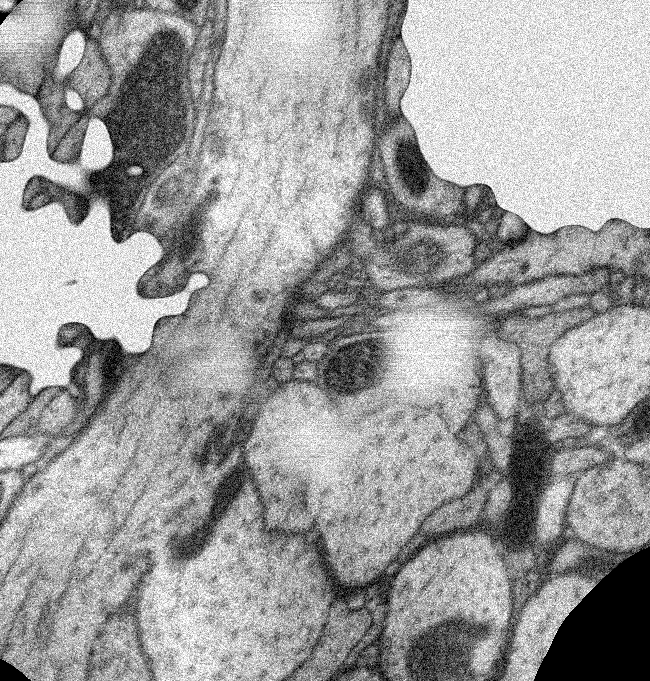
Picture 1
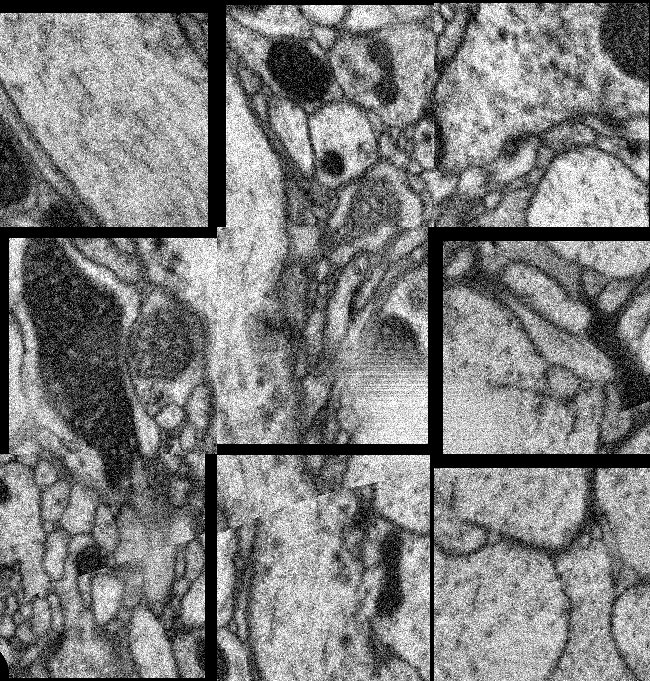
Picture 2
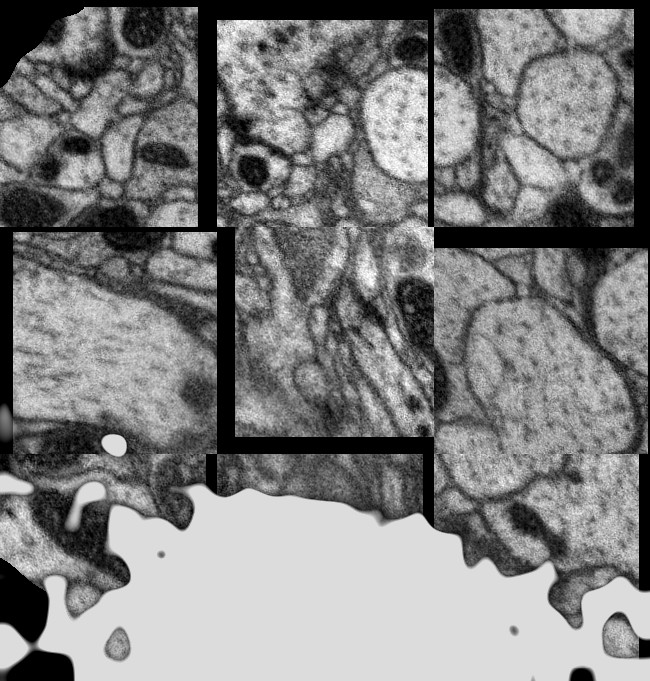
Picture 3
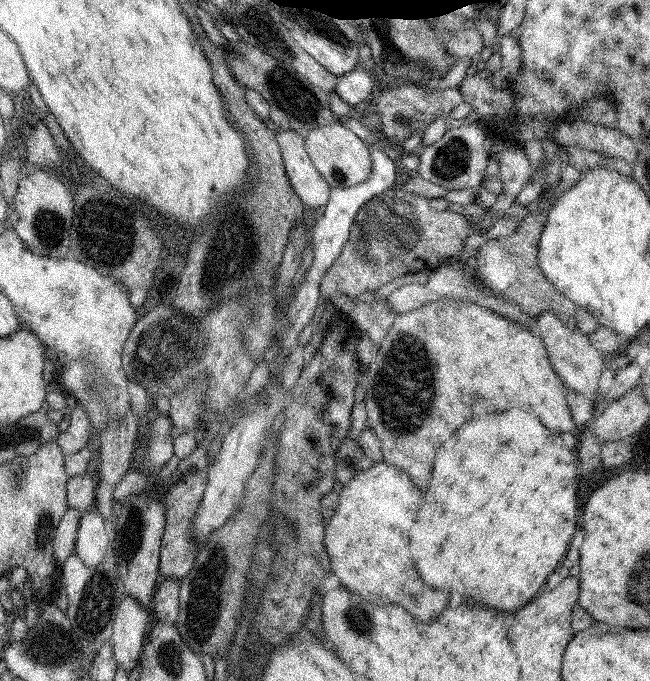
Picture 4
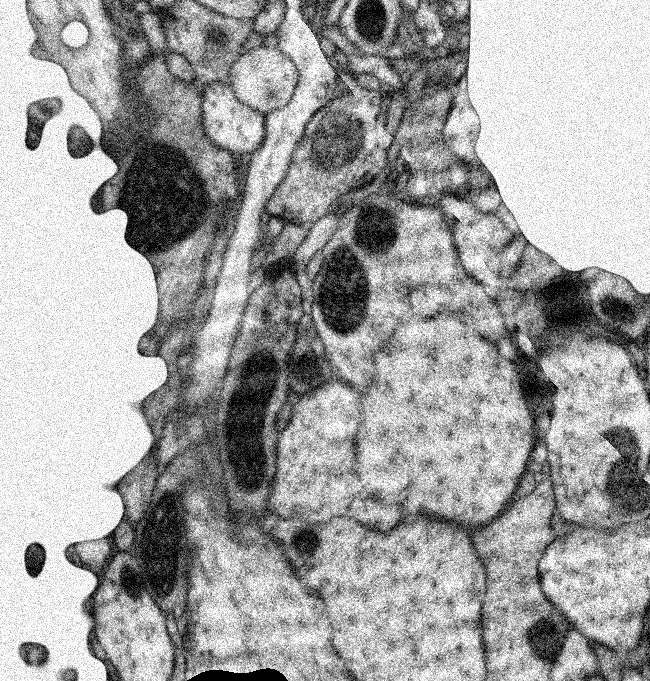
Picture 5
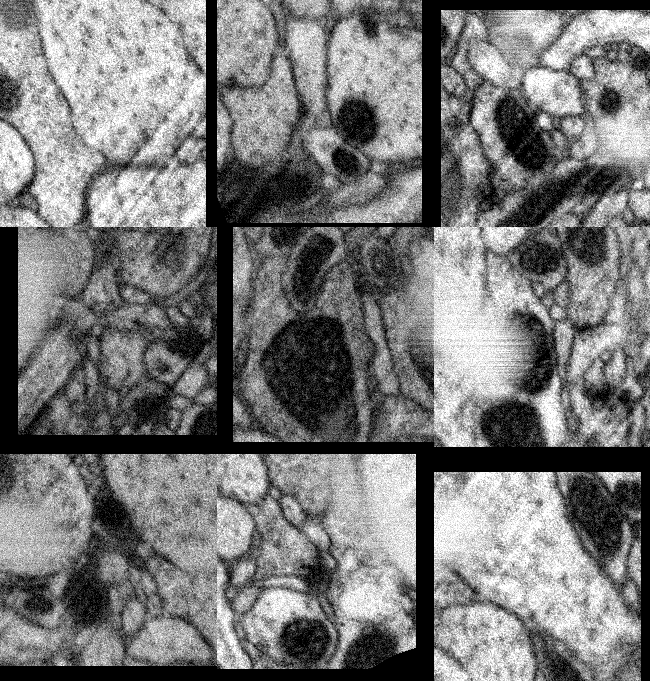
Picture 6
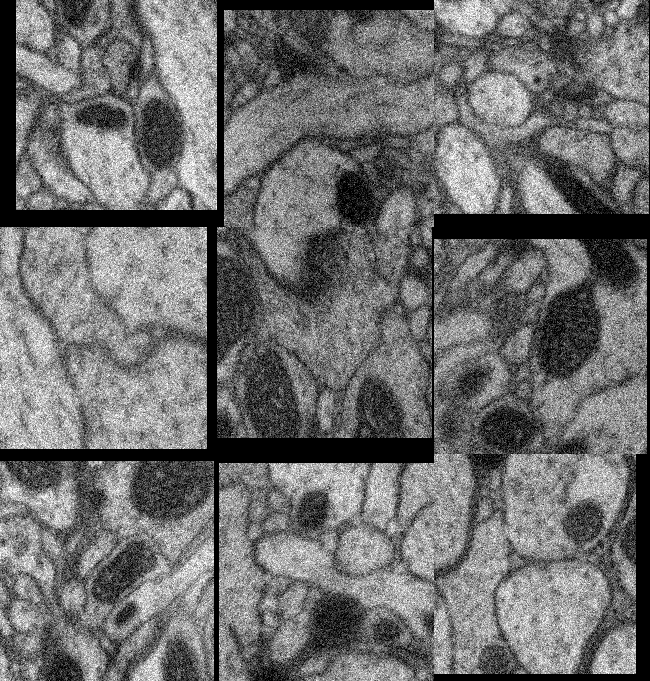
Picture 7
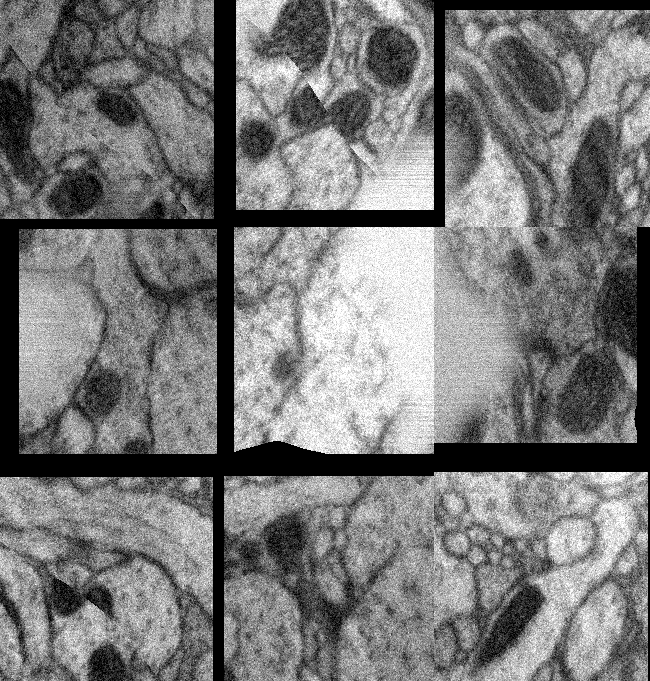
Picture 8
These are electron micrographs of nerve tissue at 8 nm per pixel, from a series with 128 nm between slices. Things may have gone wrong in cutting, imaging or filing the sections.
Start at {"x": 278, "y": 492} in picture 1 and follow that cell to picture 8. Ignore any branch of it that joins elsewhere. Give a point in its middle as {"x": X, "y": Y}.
{"x": 325, "y": 186}

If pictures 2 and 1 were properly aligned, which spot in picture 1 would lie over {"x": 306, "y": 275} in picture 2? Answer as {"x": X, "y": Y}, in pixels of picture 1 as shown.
{"x": 327, "y": 265}

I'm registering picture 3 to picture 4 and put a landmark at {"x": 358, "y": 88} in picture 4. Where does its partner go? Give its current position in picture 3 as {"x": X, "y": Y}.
{"x": 121, "y": 171}

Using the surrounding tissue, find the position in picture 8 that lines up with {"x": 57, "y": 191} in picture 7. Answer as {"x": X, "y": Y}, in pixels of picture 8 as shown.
{"x": 99, "y": 163}

